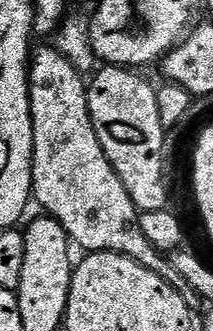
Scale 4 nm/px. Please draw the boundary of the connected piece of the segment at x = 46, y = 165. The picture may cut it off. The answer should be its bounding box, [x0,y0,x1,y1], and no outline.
[29,46,196,303]

